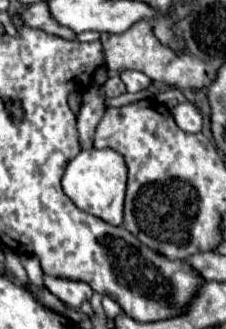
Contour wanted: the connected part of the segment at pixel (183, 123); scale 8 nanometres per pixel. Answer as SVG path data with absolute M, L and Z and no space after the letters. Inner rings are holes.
M184 101L184 103L176 105L172 109L172 115L174 115L178 127L186 133L198 133L202 129L202 115L200 115L196 103L192 103L192 101Z

